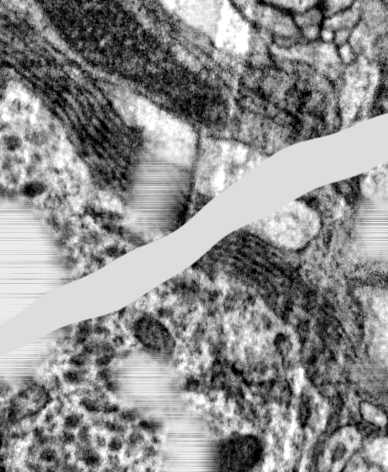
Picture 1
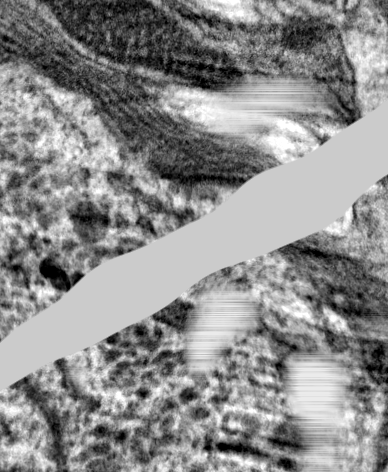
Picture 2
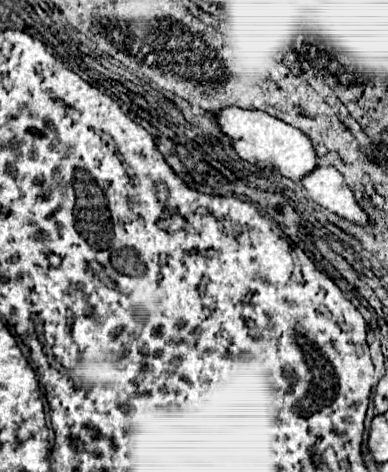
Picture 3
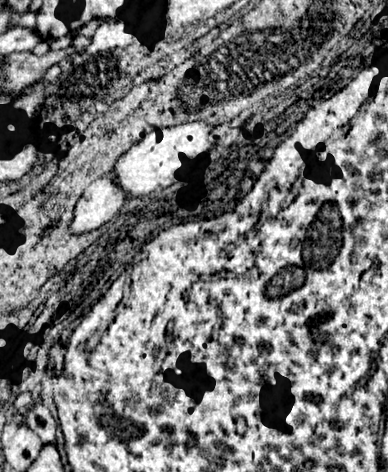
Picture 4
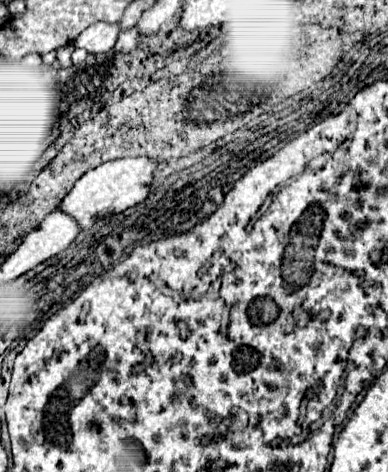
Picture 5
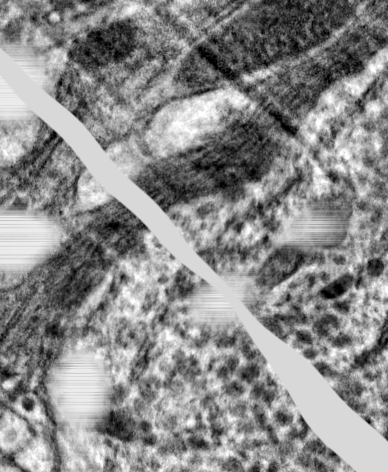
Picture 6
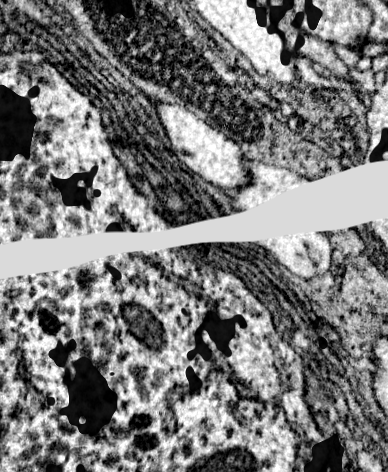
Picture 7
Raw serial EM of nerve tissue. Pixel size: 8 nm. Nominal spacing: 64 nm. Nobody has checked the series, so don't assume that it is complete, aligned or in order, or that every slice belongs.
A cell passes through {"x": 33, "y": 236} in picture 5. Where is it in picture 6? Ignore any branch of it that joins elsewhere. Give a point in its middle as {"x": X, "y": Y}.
{"x": 123, "y": 162}

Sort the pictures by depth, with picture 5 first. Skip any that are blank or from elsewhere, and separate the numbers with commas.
5, 3, 4, 6, 2, 7, 1

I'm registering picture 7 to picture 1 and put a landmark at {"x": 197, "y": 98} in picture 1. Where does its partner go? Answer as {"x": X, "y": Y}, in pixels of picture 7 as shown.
{"x": 232, "y": 117}

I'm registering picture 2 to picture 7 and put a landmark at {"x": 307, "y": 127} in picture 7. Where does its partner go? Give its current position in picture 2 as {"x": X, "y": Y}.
{"x": 290, "y": 74}

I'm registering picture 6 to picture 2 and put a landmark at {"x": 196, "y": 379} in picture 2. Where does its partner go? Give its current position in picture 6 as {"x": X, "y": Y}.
{"x": 233, "y": 365}

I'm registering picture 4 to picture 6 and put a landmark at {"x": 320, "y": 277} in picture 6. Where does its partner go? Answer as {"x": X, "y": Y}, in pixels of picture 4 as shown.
{"x": 312, "y": 302}

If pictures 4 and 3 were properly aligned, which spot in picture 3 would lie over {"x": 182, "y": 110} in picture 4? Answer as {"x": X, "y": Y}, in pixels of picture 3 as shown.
{"x": 232, "y": 91}

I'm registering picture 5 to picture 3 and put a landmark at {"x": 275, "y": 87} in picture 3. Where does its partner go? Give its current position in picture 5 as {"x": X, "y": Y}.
{"x": 118, "y": 131}

